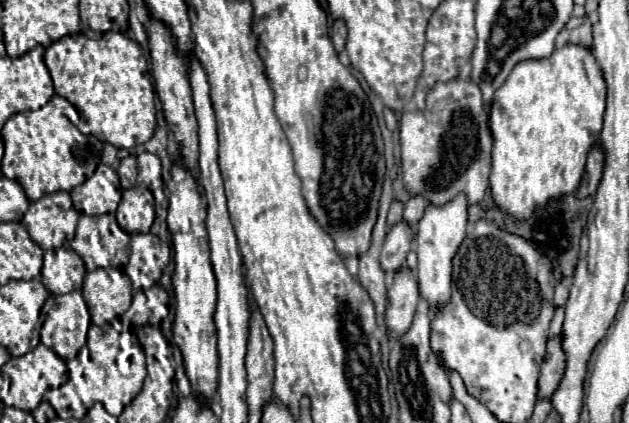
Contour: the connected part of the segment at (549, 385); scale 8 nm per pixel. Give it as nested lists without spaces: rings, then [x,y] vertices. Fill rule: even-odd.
[[[562,334],[548,340],[548,352],[542,362],[542,372],[538,380],[538,398],[548,398],[556,392],[560,380],[564,378],[566,368],[566,352],[562,350]]]

